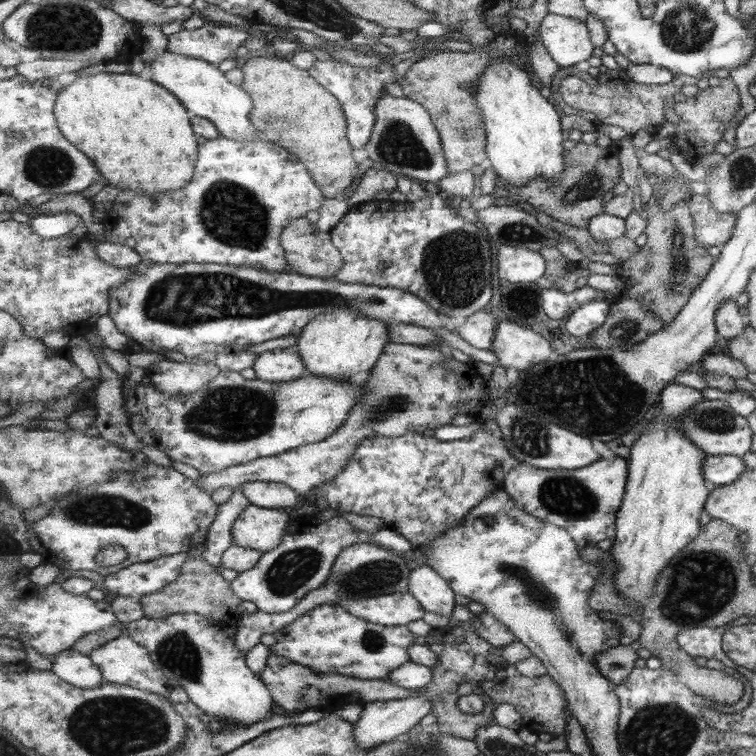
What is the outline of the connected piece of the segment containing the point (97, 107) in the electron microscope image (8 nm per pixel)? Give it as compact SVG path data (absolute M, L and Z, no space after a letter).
M137 74L78 75L56 100L61 132L99 167L106 185L133 189L155 197L193 181L199 136L181 99L153 79Z

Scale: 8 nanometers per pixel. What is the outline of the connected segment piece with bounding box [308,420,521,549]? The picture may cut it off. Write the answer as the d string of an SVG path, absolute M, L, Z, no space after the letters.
M484 420L483 428L471 438L453 442L443 442L435 436L428 437L419 432L400 437L377 435L361 441L347 468L334 479L325 481L323 486L315 487L308 497L311 501L324 498L333 509L342 512L382 518L388 528L407 538L415 548L429 548L449 528L455 528L469 514L469 510L479 506L489 494L503 489L505 476L519 464L521 461L505 445L503 429L495 420Z

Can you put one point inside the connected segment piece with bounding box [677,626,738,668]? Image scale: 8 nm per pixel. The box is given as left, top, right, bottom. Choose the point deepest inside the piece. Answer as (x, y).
(695, 641)

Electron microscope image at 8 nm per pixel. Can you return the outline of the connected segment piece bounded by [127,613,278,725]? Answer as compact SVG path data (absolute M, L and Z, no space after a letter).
M196 613L172 614L163 618L143 617L141 620L127 624L127 634L145 646L152 655L153 662L163 670L169 678L169 685L182 687L191 702L197 703L207 714L227 721L237 721L241 725L253 725L267 717L271 717L278 705L265 681L247 665L246 656L237 645L236 635L229 636L225 628L215 622L214 617L206 617Z

